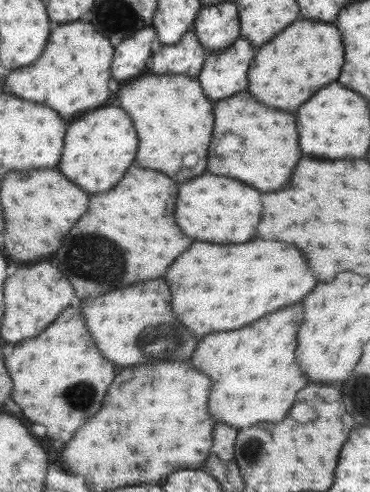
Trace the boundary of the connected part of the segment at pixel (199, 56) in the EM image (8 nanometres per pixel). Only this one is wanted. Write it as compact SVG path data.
M194 30L187 32L178 43L160 45L152 56L152 72L160 76L165 74L186 74L199 76L207 56L212 53L196 36Z

